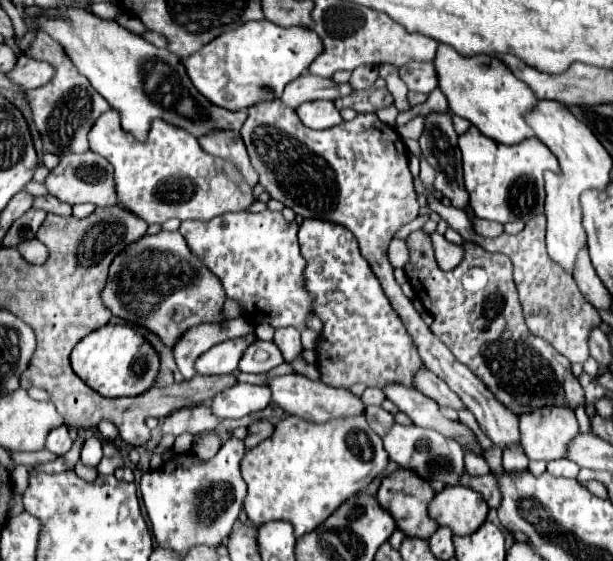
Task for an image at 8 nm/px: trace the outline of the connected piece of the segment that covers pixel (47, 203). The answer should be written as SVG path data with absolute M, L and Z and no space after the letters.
M45 195L45 197L35 197L35 199L33 199L33 207L35 207L35 209L43 209L43 211L47 211L47 213L63 215L63 217L71 215L71 205L67 205L67 203L63 203L63 201L57 201L55 197L49 197L49 195Z

